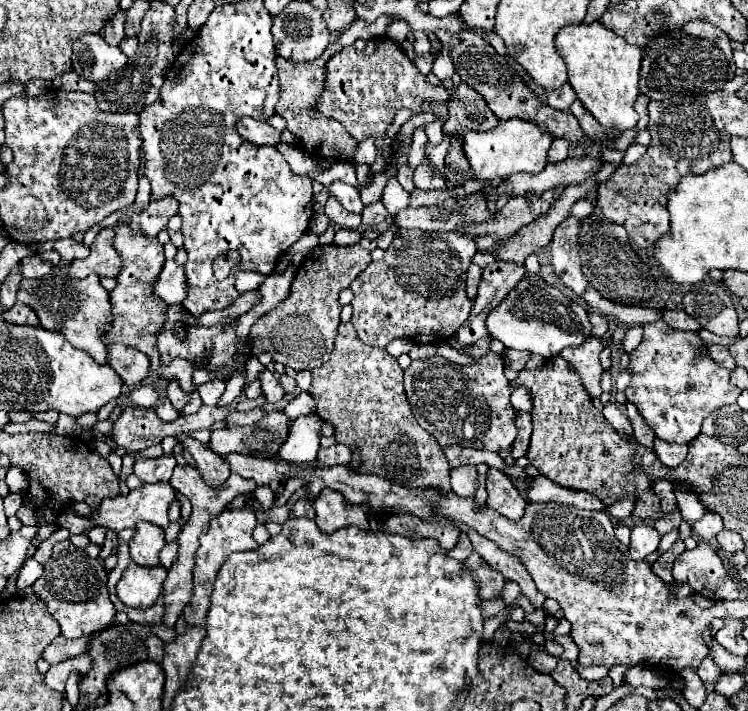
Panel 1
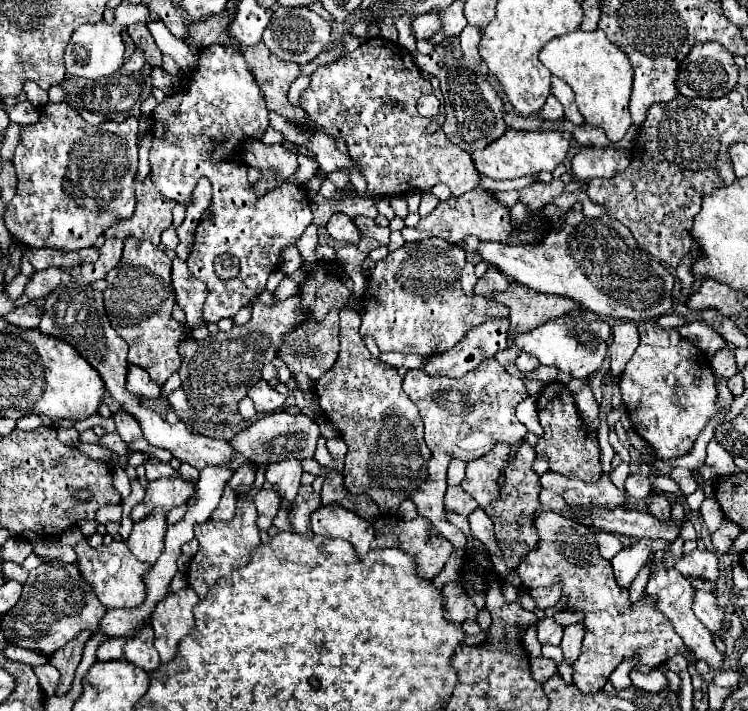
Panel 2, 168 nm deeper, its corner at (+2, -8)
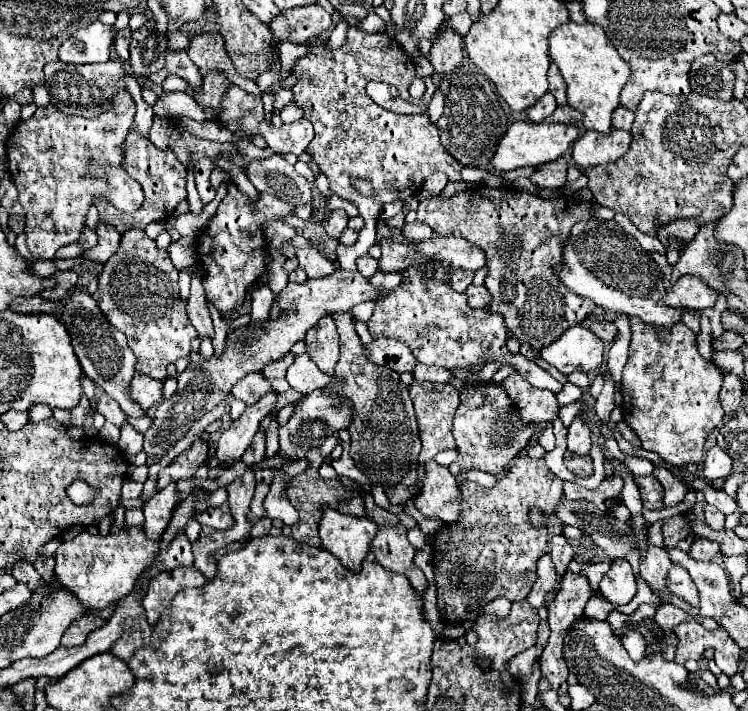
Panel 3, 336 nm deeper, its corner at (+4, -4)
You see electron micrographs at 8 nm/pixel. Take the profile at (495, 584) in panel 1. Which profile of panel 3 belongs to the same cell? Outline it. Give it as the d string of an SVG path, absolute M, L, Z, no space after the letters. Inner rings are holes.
M500 597L496 598L488 606L484 606L482 614L498 614L498 616L506 616L508 610L510 610L512 602L510 600Z

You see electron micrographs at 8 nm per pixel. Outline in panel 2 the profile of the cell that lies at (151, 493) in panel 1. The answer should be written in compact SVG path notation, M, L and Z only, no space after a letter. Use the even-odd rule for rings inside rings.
M178 472L170 478L158 478L148 484L146 498L134 506L130 518L132 522L138 522L150 512L154 512L156 506L170 512L174 506L180 506L182 502L186 502L192 496L192 492L194 492L194 482L184 480Z

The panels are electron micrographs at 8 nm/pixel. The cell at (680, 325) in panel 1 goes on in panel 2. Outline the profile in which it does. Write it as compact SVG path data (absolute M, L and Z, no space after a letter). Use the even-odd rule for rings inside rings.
M690 322L678 330L684 338L690 338L690 342L694 342L694 346L698 346L708 356L726 348L726 340L722 340L722 336L706 322Z

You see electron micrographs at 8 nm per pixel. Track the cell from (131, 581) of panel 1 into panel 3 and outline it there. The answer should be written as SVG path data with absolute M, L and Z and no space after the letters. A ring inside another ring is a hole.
M124 526L116 534L100 536L82 530L68 542L62 542L56 552L56 576L68 590L72 590L80 602L92 608L106 608L112 602L120 600L128 590L134 588L138 576L144 572L148 562L152 562L152 554L156 552L156 542L150 542L142 526L132 526L124 530Z

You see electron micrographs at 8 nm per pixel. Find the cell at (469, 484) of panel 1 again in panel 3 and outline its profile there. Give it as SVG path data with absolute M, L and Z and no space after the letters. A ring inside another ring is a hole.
M428 462L428 474L424 478L424 486L420 494L414 498L416 506L420 506L422 514L436 516L448 524L460 520L460 488L456 478L448 468L438 462Z

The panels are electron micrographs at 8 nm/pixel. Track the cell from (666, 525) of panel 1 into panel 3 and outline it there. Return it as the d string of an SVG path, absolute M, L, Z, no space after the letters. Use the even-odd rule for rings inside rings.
M636 476L636 484L642 494L642 504L648 510L662 510L664 508L664 488L654 476Z

